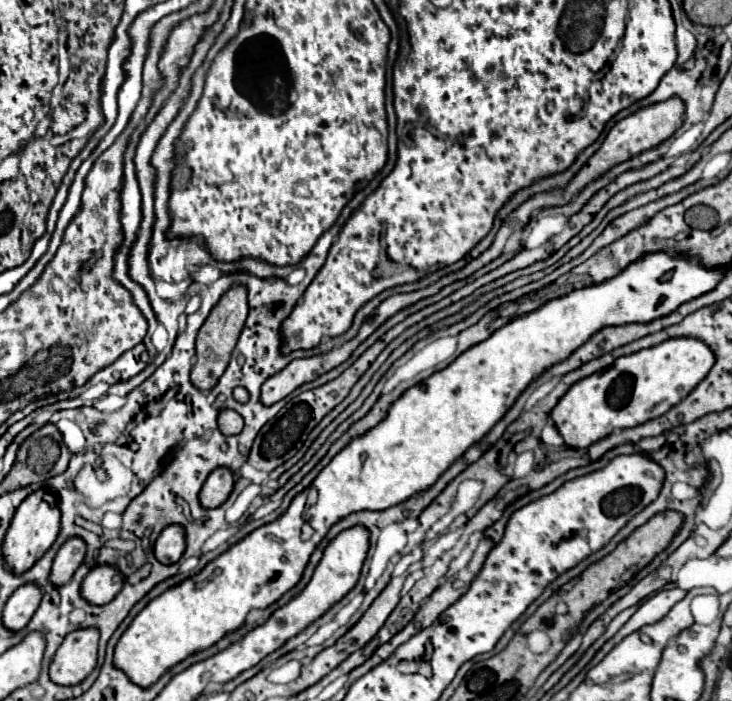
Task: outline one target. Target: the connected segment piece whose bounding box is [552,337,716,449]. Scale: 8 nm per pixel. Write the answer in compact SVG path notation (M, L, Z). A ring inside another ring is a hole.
M668 339L656 347L624 355L606 371L594 373L570 387L552 409L552 421L564 443L572 449L586 449L614 429L638 427L656 419L686 399L714 365L714 353L698 339Z

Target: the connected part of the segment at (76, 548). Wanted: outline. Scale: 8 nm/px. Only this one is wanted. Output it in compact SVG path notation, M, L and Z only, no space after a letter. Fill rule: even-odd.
M78 537L68 539L56 553L56 559L50 571L50 583L54 587L66 585L72 579L74 571L80 567L80 561L84 561L84 553L86 553L86 545L82 539Z

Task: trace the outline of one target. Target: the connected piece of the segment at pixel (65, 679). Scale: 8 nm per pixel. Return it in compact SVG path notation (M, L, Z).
M92 627L66 635L50 663L50 679L56 685L78 685L96 667L98 631Z

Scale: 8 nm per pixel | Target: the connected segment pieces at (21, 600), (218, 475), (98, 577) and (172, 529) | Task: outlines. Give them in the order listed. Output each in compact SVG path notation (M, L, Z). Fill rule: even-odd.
M24 585L24 587L18 587L12 597L6 601L6 607L4 607L4 615L2 615L2 623L8 631L16 633L16 631L22 631L28 621L32 619L34 611L38 609L40 605L40 599L42 599L42 593L36 585Z
M226 467L214 469L208 475L208 479L200 491L200 505L204 509L220 507L232 493L232 487L234 487L234 479L232 479L230 469L226 469Z
M94 567L94 571L90 571L90 575L86 575L86 579L82 581L80 593L82 599L86 599L90 605L106 605L118 595L122 585L124 579L118 569Z
M170 525L158 537L158 541L154 545L154 555L162 565L172 565L182 557L184 549L186 549L186 541L184 541L182 527Z

